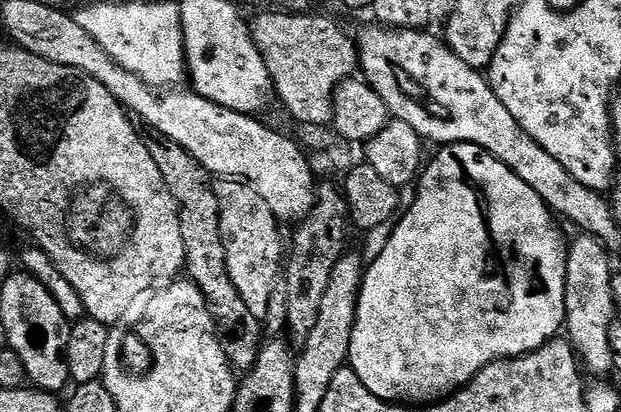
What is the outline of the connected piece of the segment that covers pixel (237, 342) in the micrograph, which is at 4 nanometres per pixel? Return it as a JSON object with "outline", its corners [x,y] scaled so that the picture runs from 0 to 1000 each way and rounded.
{"outline":[[[230,306],[227,323],[233,359],[240,359],[240,379],[253,396],[253,408],[279,476],[288,507],[291,534],[291,583],[298,590],[298,665],[314,682],[333,752],[340,760],[340,782],[353,808],[351,837],[356,859],[370,879],[380,900],[396,903],[411,888],[417,862],[417,842],[427,828],[427,791],[419,772],[401,757],[401,738],[395,738],[395,718],[382,709],[382,689],[366,658],[366,614],[362,583],[356,573],[356,515],[353,488],[346,473],[348,444],[341,425],[285,340],[272,340],[266,320],[253,320],[253,311]]]}

